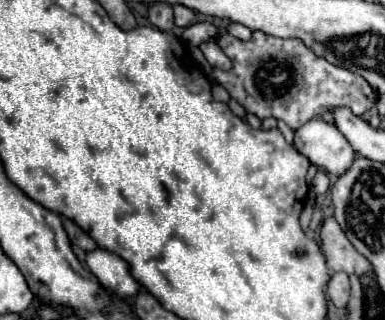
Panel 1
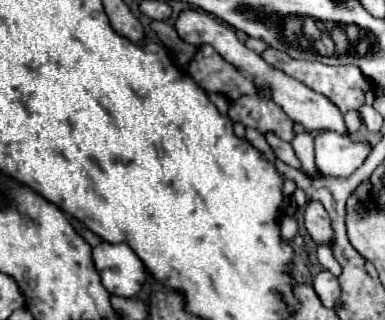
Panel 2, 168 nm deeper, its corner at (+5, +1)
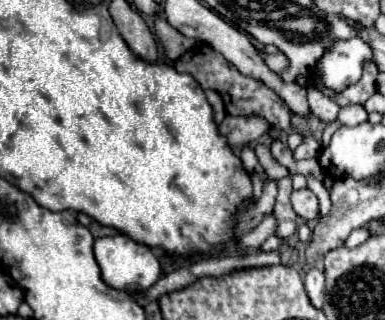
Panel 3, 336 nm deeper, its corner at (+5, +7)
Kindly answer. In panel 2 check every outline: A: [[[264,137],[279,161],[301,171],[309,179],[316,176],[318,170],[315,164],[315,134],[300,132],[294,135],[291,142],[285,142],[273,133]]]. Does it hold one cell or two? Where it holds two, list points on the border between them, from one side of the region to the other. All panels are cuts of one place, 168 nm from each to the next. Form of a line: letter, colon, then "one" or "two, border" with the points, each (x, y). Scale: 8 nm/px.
A: two, border (290, 142), (293, 153), (300, 163), (301, 170)

